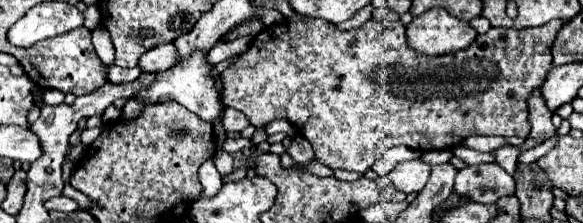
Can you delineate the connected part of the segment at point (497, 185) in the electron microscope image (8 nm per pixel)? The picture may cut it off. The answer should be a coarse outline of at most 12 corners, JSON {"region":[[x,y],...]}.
{"region":[[498,164],[466,166],[456,194],[496,204],[516,192],[514,178]]}

